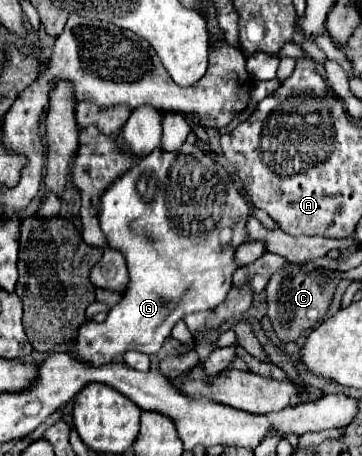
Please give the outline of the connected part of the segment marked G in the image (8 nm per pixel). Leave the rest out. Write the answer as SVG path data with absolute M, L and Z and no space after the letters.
M184 142L178 152L154 150L144 156L138 166L106 190L100 202L100 228L106 234L108 244L120 250L126 258L130 274L128 290L102 324L90 320L78 328L74 348L70 350L70 354L74 354L72 358L90 366L104 366L118 360L120 354L128 350L154 354L170 336L172 326L186 314L214 310L222 304L232 286L232 274L240 268L234 254L236 248L248 240L248 216L250 206L240 194L236 182L200 146Z

